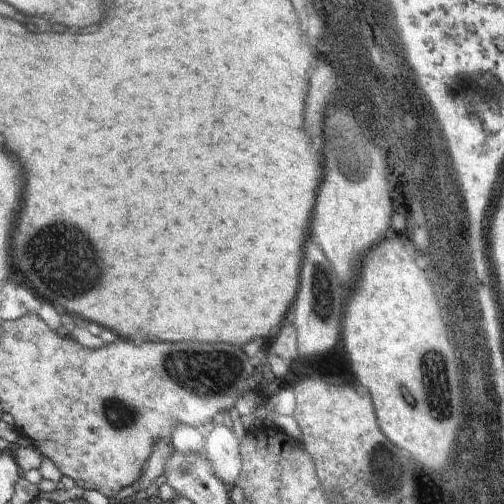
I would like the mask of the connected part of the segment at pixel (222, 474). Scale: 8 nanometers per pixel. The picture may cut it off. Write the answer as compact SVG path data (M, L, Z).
M221 420L214 423L214 430L206 440L206 456L214 474L227 487L233 487L241 473L239 440Z

